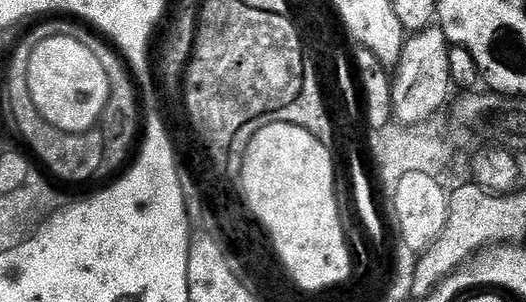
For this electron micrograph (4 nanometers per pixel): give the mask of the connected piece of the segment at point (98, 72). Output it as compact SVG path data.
M61 35L44 39L28 62L28 88L36 111L64 133L88 133L103 120L110 98L108 75L100 59L84 43Z

